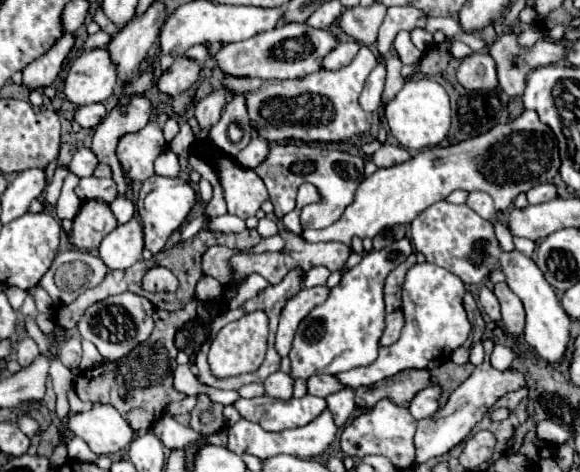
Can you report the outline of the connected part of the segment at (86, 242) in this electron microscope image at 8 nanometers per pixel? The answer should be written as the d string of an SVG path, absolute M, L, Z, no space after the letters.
M83 200L79 214L73 220L69 242L79 250L97 250L99 242L117 228L117 220L107 202Z

